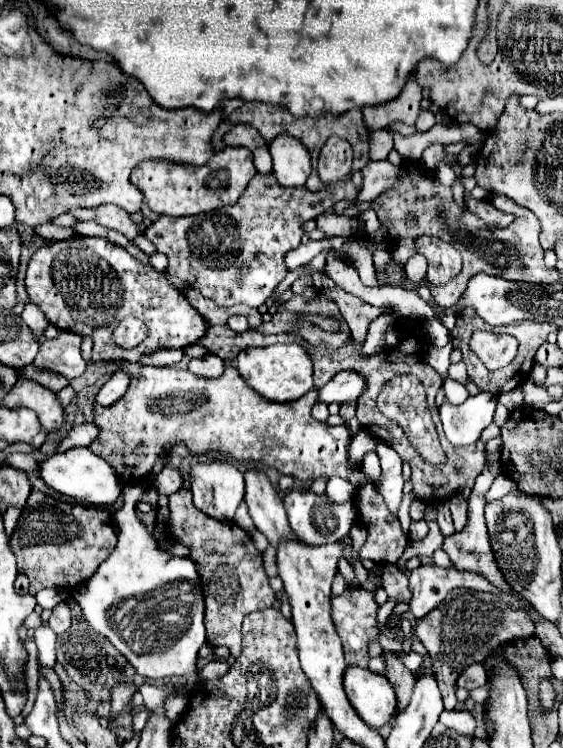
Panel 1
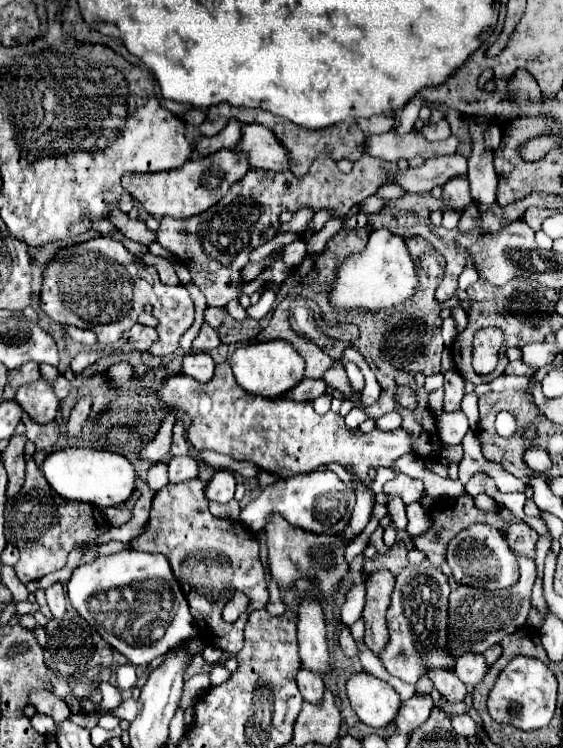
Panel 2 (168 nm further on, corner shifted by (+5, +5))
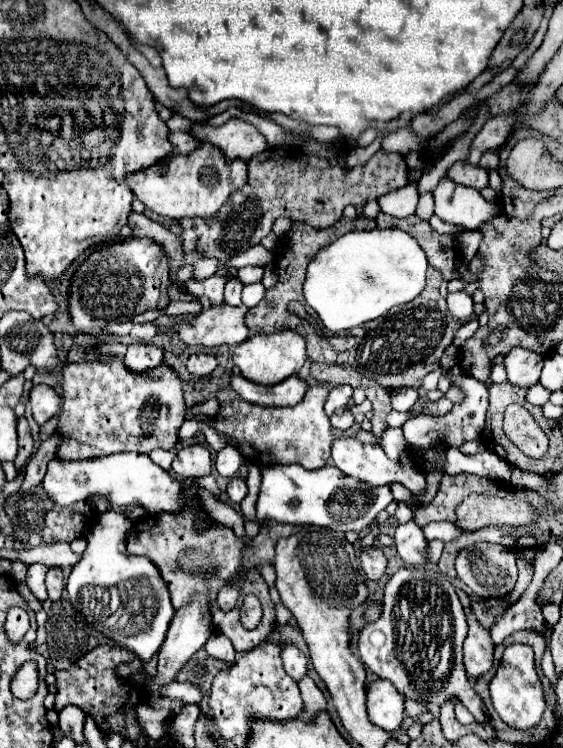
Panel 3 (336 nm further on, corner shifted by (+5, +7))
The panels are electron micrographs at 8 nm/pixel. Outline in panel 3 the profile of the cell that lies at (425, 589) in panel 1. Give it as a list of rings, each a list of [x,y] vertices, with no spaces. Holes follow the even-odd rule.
[[[438,566],[402,568],[384,588],[384,612],[380,620],[362,626],[358,634],[358,652],[362,662],[374,674],[390,680],[406,698],[442,704],[454,694],[476,720],[484,724],[488,720],[486,708],[462,666],[462,644],[466,634],[468,624],[464,608],[452,582],[438,570]]]

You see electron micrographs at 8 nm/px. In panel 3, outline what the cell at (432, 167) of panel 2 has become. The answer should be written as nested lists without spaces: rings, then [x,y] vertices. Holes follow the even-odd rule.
[[[456,162],[448,168],[446,178],[464,184],[464,186],[472,186],[476,190],[482,190],[484,186],[488,186],[488,172],[480,166],[472,166],[466,162]]]

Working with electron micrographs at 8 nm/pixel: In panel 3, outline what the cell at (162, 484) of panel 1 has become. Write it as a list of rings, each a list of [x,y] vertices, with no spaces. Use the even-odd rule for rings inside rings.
[[[200,444],[182,446],[172,462],[172,472],[180,476],[192,476],[192,478],[208,476],[210,468],[212,468],[210,452]]]

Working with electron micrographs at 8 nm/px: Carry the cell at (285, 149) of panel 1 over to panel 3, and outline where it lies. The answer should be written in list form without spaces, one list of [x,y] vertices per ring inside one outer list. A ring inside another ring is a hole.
[[[232,118],[218,128],[194,124],[190,128],[190,134],[222,148],[222,152],[228,160],[242,158],[244,162],[248,162],[256,154],[262,154],[268,150],[266,138],[252,124],[238,120],[238,118]]]

